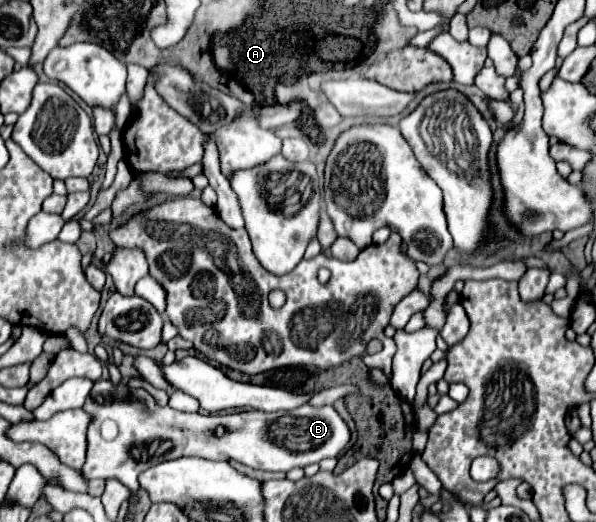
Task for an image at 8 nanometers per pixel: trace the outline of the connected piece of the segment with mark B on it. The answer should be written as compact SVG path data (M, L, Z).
M110 380L94 382L90 396L86 398L84 410L92 416L88 428L88 454L86 464L82 468L82 476L86 480L94 478L118 478L122 484L130 488L136 496L138 474L156 466L166 460L182 458L182 456L200 456L206 460L238 460L256 470L270 470L270 472L288 472L292 468L304 468L308 464L318 464L324 458L340 458L350 448L350 428L340 418L332 404L328 406L312 406L304 404L292 412L262 412L262 410L244 410L226 416L202 416L202 414L184 414L172 408L158 408L154 398L138 388L128 388L126 380L116 388Z

